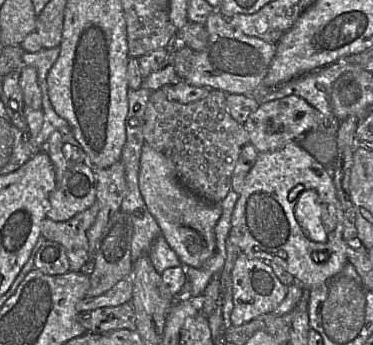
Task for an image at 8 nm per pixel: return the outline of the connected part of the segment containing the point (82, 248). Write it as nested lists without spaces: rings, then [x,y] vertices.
[[[96,200],[90,208],[70,220],[56,222],[45,218],[41,223],[41,236],[65,248],[71,271],[81,271],[90,260],[87,232],[94,224],[99,210],[100,204]]]

